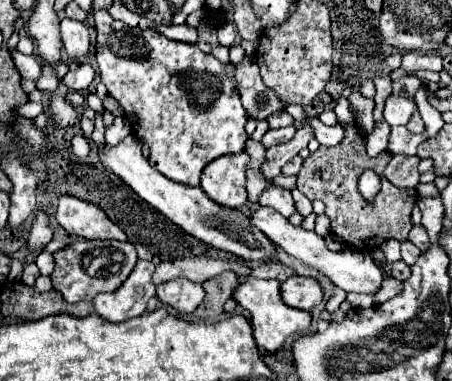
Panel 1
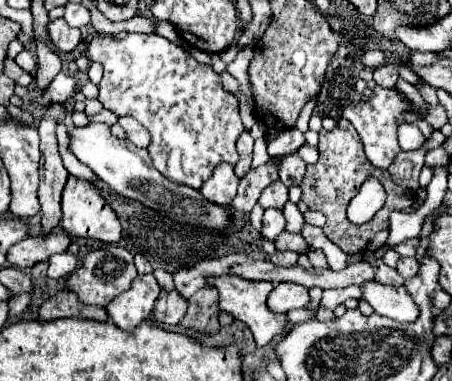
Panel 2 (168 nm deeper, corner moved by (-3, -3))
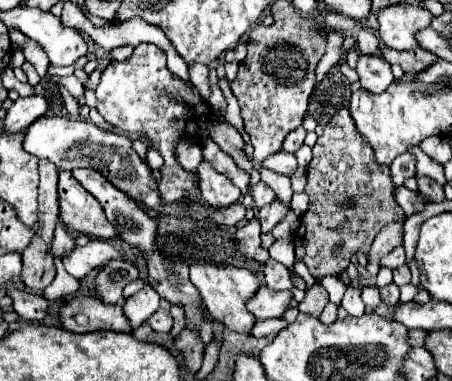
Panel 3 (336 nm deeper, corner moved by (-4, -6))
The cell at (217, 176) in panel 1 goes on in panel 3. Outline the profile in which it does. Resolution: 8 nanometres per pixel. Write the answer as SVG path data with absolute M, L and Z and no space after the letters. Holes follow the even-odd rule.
M201 162L199 164L199 190L201 198L211 206L211 208L227 208L233 206L241 192L233 182L225 176L221 176L217 170L213 170L211 164Z

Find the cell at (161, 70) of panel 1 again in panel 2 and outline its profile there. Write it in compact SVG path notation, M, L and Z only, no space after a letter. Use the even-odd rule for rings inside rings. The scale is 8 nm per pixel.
M96 33L88 43L86 55L92 61L100 61L104 67L104 77L98 85L100 101L106 109L114 111L116 115L130 115L138 119L152 135L150 141L150 157L154 167L170 181L200 189L202 183L212 175L212 169L228 161L232 165L238 163L236 141L240 133L244 133L242 119L238 115L238 99L224 91L220 83L220 75L208 67L198 63L192 55L188 55L180 45L160 37L156 33L142 35L142 33Z

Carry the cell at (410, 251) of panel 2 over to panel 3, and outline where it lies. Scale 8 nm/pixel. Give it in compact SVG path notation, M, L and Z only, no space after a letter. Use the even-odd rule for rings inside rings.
M403 246L393 248L393 252L389 252L387 256L383 256L383 258L379 260L379 266L391 268L391 270L395 270L395 268L399 268L399 266L403 266L403 264L405 264L405 250L403 250Z

